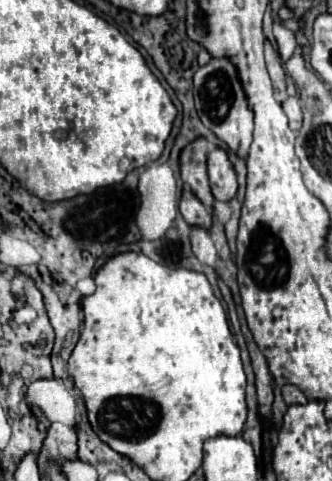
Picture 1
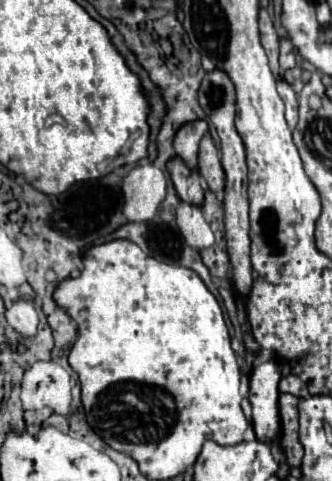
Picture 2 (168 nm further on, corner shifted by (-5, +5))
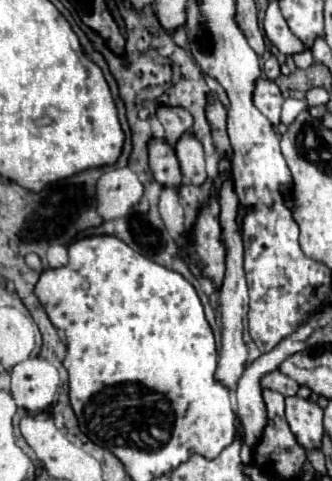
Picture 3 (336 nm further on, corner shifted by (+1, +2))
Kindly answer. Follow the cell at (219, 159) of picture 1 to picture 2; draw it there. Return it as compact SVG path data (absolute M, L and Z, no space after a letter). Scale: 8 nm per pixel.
M205 135L203 141L199 143L199 161L197 161L197 169L201 173L201 177L207 181L211 191L221 191L223 183L225 183L225 173L219 161L219 151L211 139L211 135Z

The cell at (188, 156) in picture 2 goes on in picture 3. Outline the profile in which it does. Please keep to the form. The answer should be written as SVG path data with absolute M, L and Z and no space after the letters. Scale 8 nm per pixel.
M159 108L155 116L150 118L153 136L171 146L175 146L179 138L193 126L193 118L185 108Z

